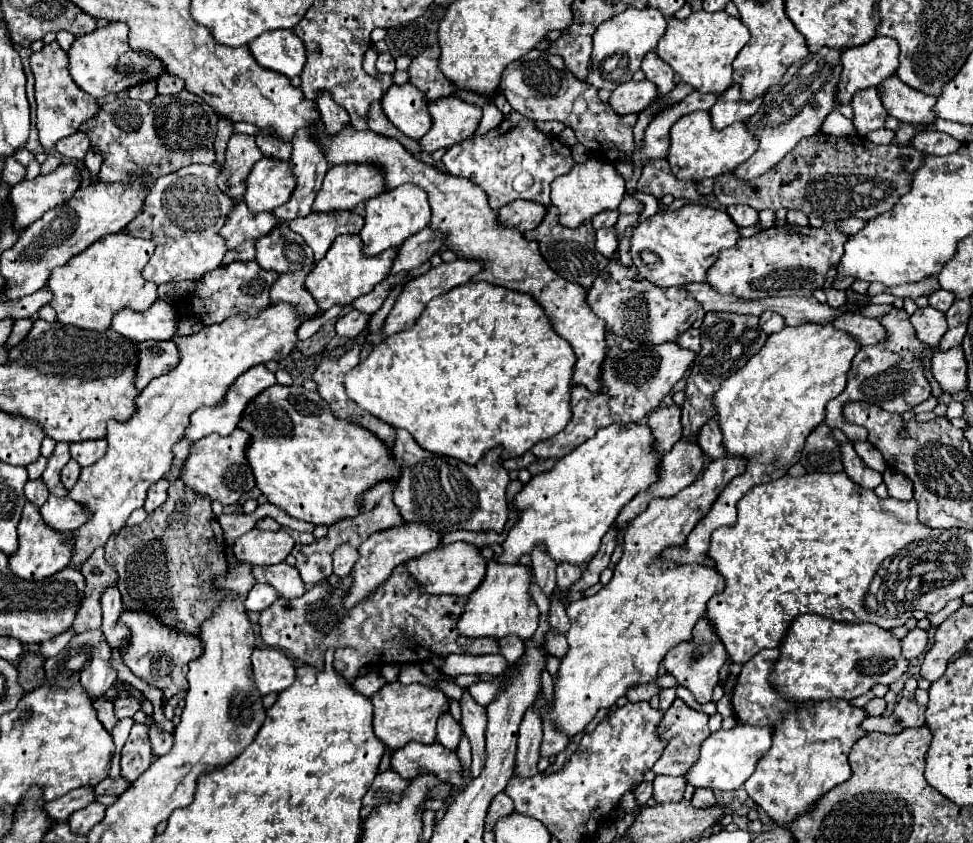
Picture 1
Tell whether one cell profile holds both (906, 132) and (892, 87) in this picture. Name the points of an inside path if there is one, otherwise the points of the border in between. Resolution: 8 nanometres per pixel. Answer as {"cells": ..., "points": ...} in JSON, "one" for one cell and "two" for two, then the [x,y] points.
{"cells":"two","points":[[900,121],[906,123],[913,123],[916,125],[923,125],[926,127]]}

